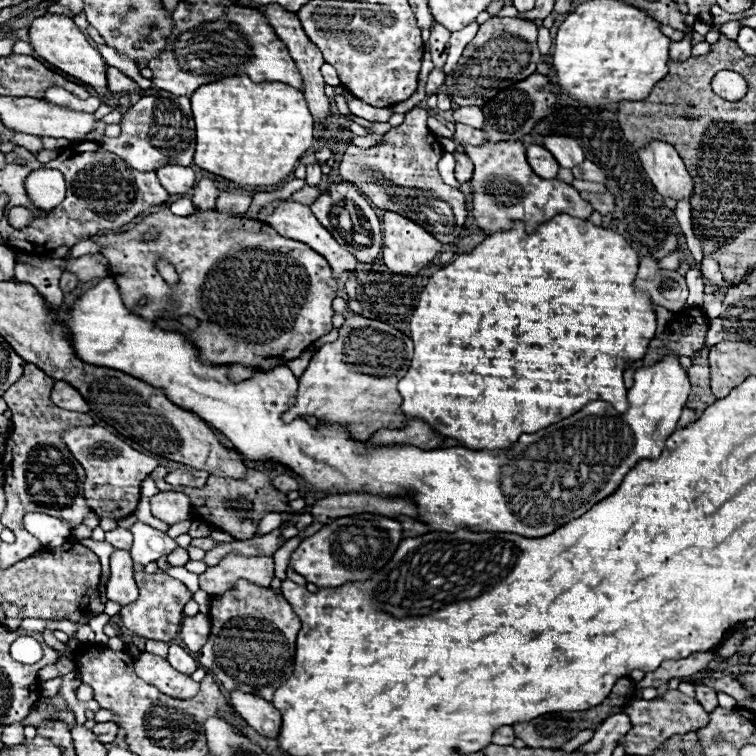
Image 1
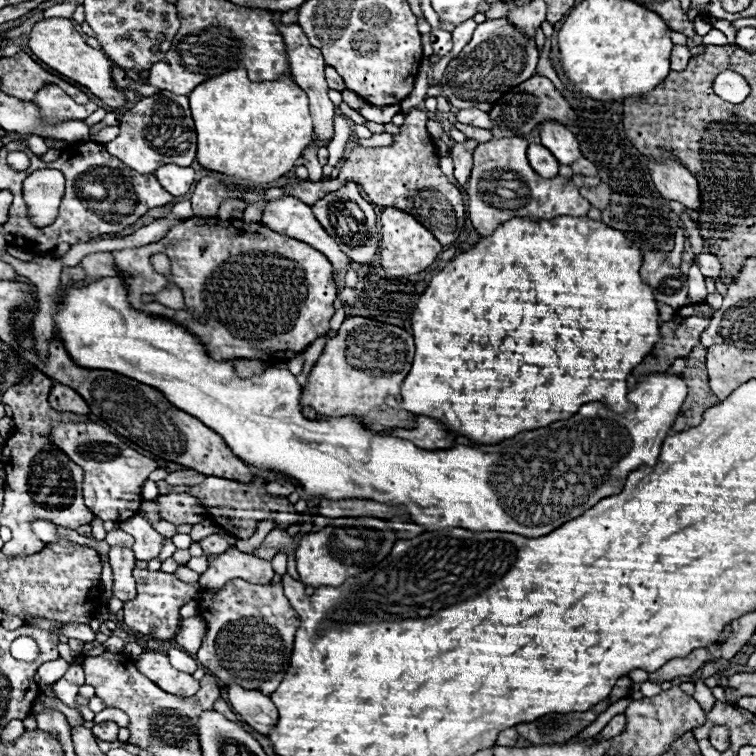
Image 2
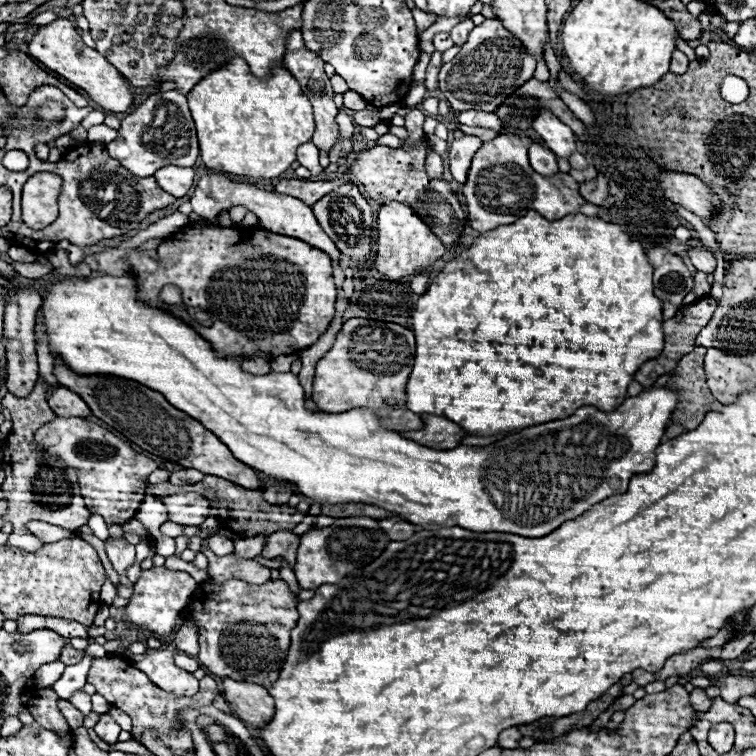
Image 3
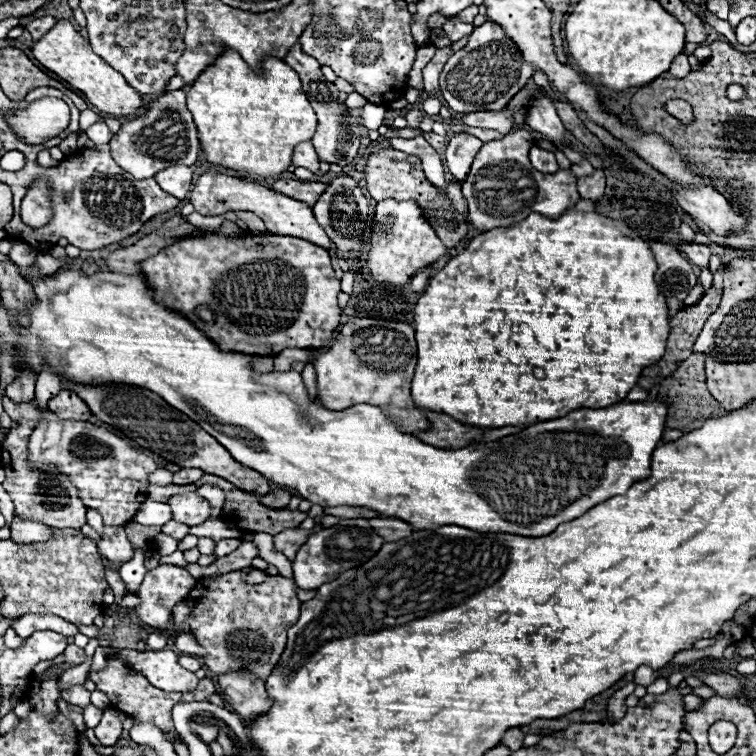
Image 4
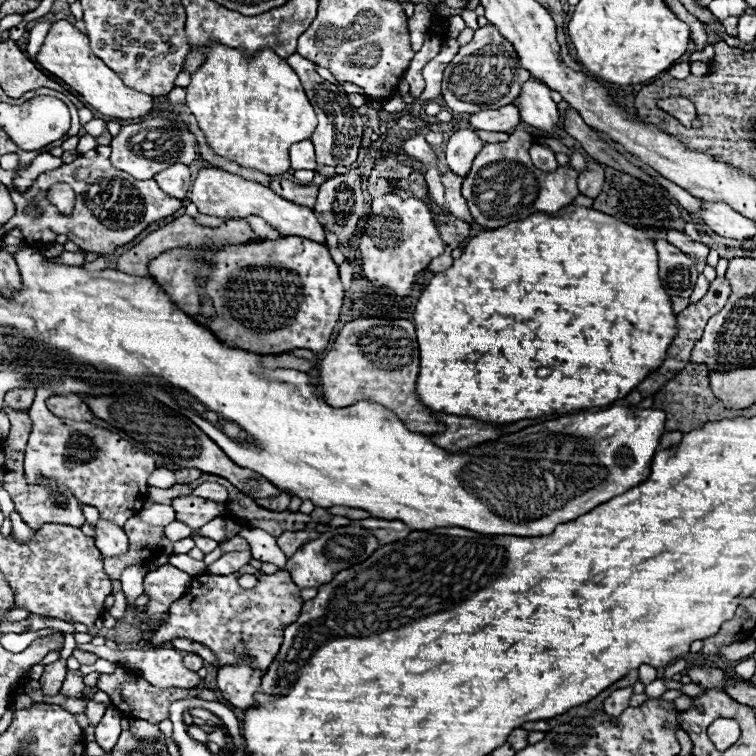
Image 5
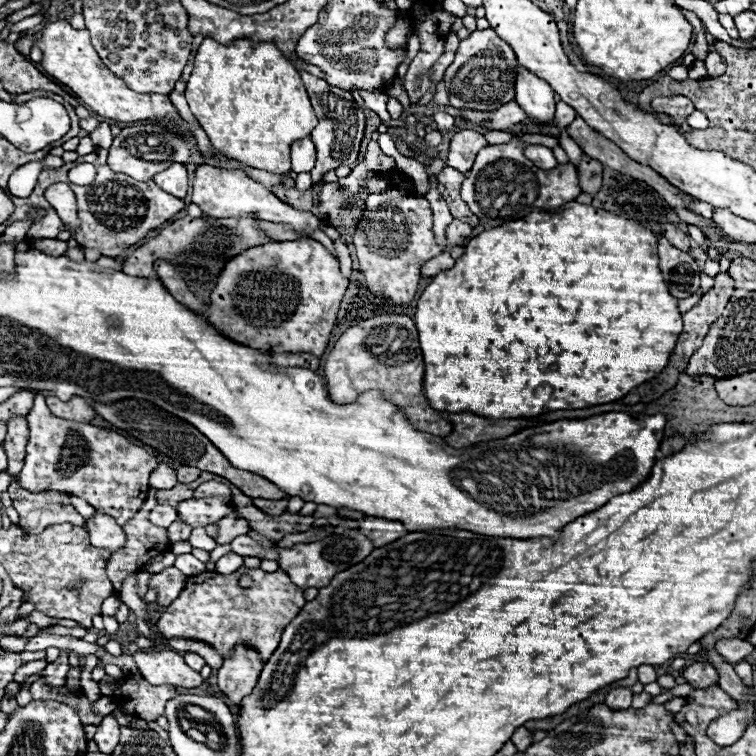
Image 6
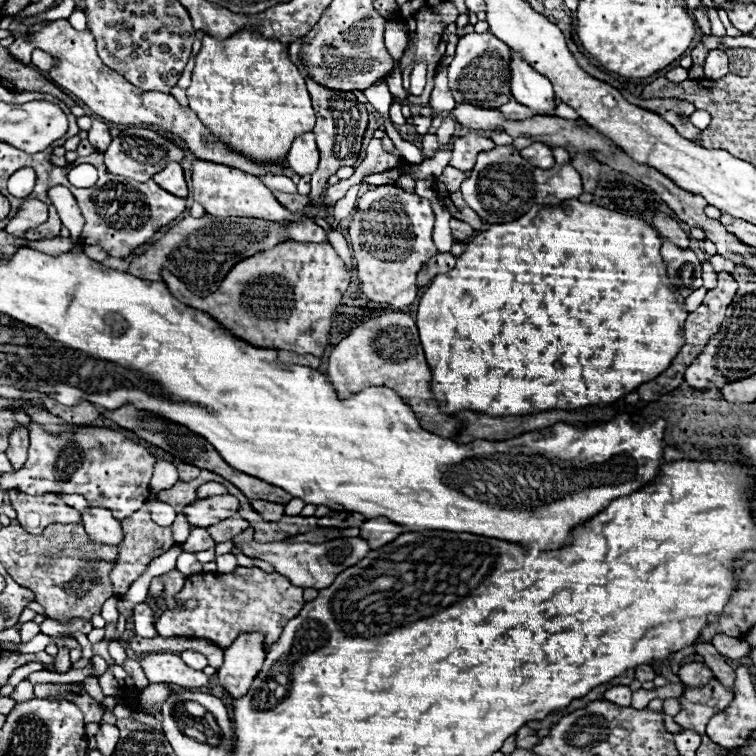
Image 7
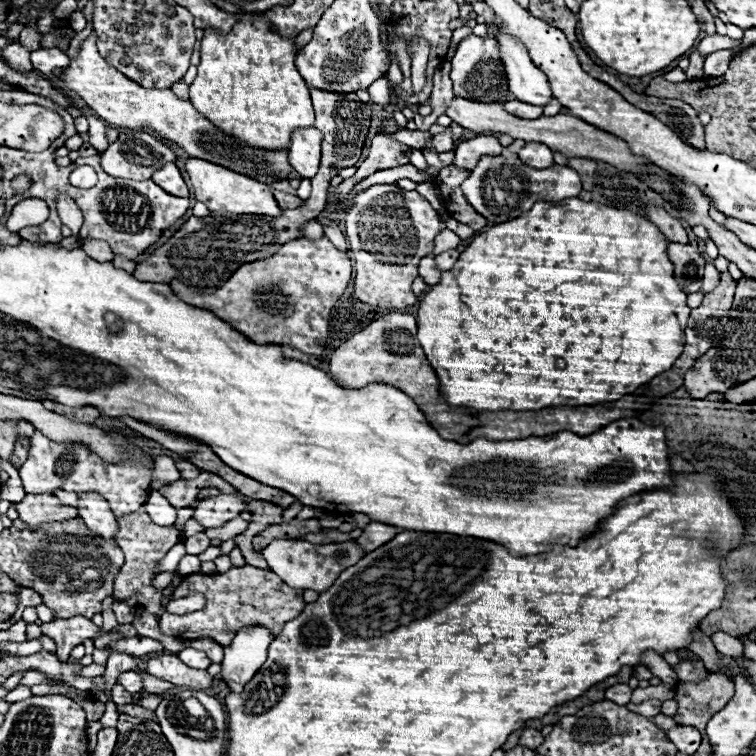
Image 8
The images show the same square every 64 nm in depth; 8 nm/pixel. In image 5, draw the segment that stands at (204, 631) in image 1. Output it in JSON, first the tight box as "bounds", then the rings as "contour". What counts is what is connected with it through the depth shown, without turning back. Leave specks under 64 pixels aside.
{"bounds":[172,638,216,662],"contour":[[[176,638],[172,640],[172,645],[175,649],[184,652],[194,652],[194,654],[198,654],[198,656],[202,656],[206,662],[214,662],[216,658],[214,658],[214,654],[206,648],[206,646],[202,646],[202,644],[198,644],[198,642],[192,642],[192,640],[187,638]]]}

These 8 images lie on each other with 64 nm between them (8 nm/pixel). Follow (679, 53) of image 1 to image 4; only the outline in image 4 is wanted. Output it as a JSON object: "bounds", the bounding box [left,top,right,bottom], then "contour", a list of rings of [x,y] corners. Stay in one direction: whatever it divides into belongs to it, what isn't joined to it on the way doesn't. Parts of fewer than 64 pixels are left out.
{"bounds":[668,54,690,76],"contour":[[[680,54],[678,58],[674,58],[672,60],[672,64],[670,64],[670,70],[668,70],[672,76],[688,76],[688,72],[690,72],[690,64],[688,64],[688,58],[686,58],[686,54]]]}

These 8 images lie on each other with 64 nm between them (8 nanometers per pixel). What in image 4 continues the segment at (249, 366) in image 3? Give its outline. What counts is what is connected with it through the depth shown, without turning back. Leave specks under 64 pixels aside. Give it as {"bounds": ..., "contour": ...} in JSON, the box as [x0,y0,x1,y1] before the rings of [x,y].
{"bounds":[250,356,274,372],"contour":[[[254,356],[254,360],[250,362],[250,366],[256,372],[270,372],[272,370],[272,362],[274,360],[270,356]]]}

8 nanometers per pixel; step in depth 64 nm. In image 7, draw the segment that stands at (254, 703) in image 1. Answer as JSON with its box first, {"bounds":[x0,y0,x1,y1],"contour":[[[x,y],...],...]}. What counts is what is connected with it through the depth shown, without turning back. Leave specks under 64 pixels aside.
{"bounds":[216,632,264,698],"contour":[[[258,632],[238,636],[234,644],[224,650],[224,664],[216,672],[222,688],[232,698],[244,696],[258,676],[264,656],[262,636]]]}

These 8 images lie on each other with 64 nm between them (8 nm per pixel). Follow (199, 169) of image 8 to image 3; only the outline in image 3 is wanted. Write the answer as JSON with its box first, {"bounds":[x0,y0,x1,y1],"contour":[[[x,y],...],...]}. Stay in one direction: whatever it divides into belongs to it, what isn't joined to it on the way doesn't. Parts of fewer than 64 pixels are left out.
{"bounds":[190,174,340,262],"contour":[[[206,174],[198,180],[196,190],[190,198],[190,204],[192,204],[194,212],[200,218],[216,218],[222,210],[228,210],[232,206],[246,206],[248,210],[252,210],[260,218],[260,222],[266,230],[270,230],[274,234],[304,240],[304,242],[312,244],[314,248],[326,252],[334,262],[340,262],[340,252],[338,252],[336,244],[322,232],[320,224],[316,222],[316,218],[312,214],[312,208],[308,204],[304,204],[302,200],[298,200],[298,198],[292,198],[292,196],[286,196],[286,194],[272,194],[268,190],[262,190],[262,188],[254,186],[254,184],[230,182],[228,178],[218,176],[218,174]]]}

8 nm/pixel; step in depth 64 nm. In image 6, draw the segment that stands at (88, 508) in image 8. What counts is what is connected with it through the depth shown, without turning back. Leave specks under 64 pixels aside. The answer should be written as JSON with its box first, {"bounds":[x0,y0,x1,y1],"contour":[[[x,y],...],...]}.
{"bounds":[86,512,126,552],"contour":[[[98,512],[94,518],[86,520],[86,528],[90,534],[90,542],[96,548],[104,548],[108,552],[116,552],[124,548],[126,536],[122,526],[116,524],[116,520],[110,520],[110,516]]]}

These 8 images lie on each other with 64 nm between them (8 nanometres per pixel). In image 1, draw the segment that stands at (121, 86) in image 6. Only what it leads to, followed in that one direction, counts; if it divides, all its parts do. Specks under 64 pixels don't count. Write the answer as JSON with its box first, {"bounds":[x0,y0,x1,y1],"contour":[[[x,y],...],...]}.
{"bounds":[30,14,108,94],"contour":[[[44,14],[44,16],[36,18],[30,24],[30,44],[34,46],[34,50],[36,50],[36,54],[40,58],[48,60],[58,70],[62,70],[62,72],[90,84],[100,94],[108,92],[108,88],[106,88],[106,62],[100,56],[100,52],[86,40],[82,30],[74,24],[74,20],[70,16]]]}

